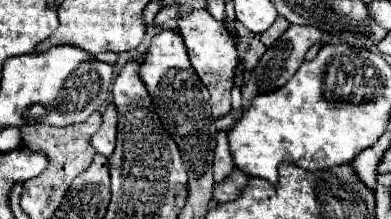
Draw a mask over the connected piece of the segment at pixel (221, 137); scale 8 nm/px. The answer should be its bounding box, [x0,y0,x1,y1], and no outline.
[213,132,233,182]

